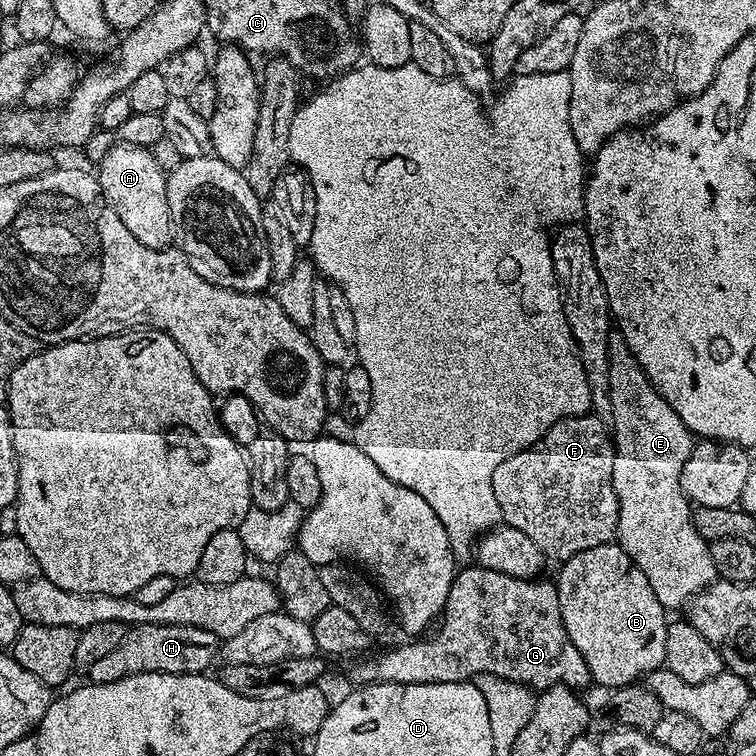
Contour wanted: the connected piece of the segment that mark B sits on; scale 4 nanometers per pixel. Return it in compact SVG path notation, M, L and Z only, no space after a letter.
M619 543L582 550L582 554L574 554L559 568L560 577L555 577L554 583L562 622L570 642L586 658L597 685L600 683L605 690L626 687L664 664L669 617L654 590L650 590L646 574L638 570Z

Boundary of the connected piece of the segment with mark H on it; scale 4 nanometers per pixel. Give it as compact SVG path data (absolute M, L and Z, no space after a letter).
M133 624L129 627L126 638L122 638L114 651L107 653L100 661L94 662L86 670L86 676L93 684L105 684L121 680L123 676L133 676L139 672L157 672L158 674L204 674L209 671L212 659L218 656L218 637L210 630L202 630L185 624Z

